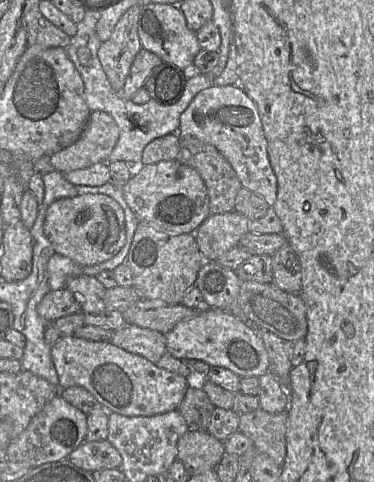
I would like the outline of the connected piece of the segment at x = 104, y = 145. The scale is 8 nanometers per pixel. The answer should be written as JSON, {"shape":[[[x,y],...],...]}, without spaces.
{"shape":[[[94,111],[79,139],[50,156],[55,171],[62,174],[106,162],[119,138],[114,119],[106,112]]]}

